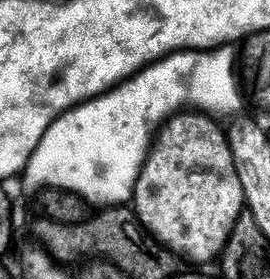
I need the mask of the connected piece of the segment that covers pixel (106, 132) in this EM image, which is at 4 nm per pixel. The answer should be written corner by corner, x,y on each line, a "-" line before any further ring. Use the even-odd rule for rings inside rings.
226,45
212,51
179,51
167,55
118,83
112,91
98,95
96,99
90,99
88,103
82,103
80,107
61,115
50,125
47,133
43,133
43,141
39,141
35,153
29,158
29,164
23,172
26,185
37,187
36,189
70,191
85,200
86,204
98,203
98,208
101,209
128,204
132,200
145,158
149,155
155,132
166,119
188,108
185,107
188,103
193,106
190,108
213,117
237,115
244,109
245,99
241,96
242,80
239,78
239,55
233,51
236,50

